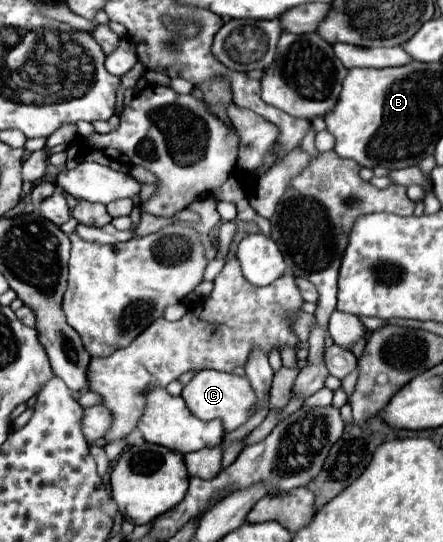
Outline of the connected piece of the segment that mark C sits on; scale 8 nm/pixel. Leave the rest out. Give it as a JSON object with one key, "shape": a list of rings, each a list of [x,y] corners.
{"shape":[[[201,370],[193,376],[193,380],[183,388],[181,394],[187,402],[187,408],[191,410],[193,416],[199,420],[215,420],[219,418],[223,422],[225,432],[233,432],[239,426],[243,426],[255,412],[255,402],[257,394],[253,392],[249,380],[245,376],[237,374],[227,374],[219,370]]]}

